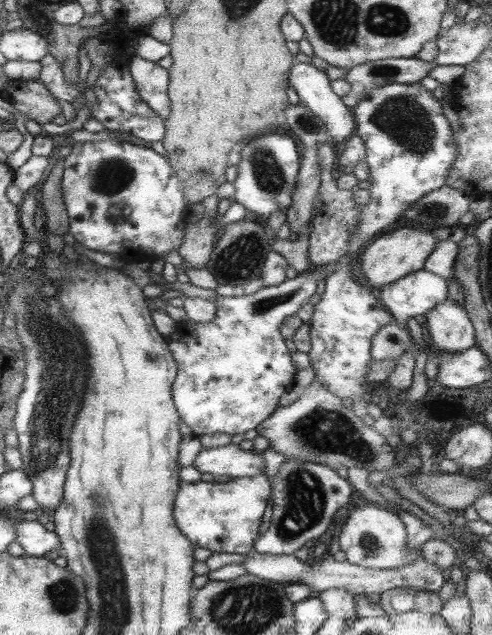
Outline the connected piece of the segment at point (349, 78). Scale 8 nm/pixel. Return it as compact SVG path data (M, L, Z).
M417 57L383 58L351 66L346 68L346 75L343 78L349 83L351 90L342 96L341 100L345 106L352 109L367 89L391 83L406 85L418 83L427 77L433 66L434 61L426 62Z

